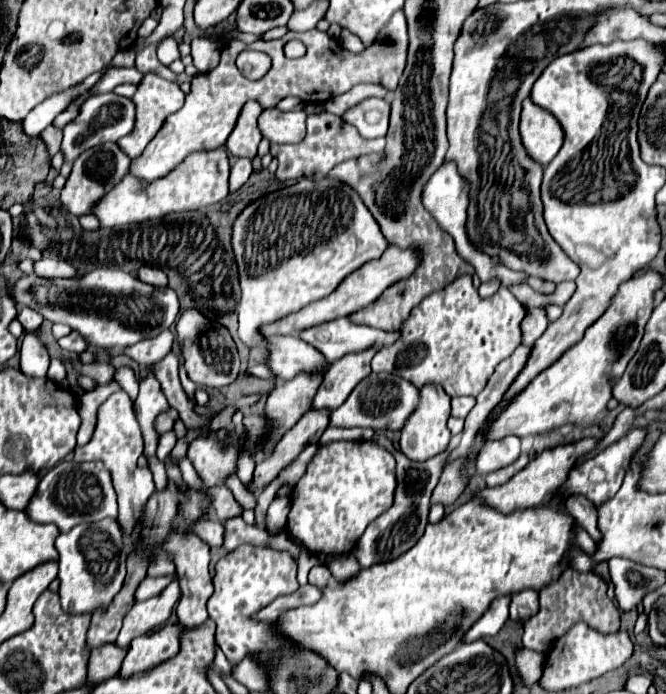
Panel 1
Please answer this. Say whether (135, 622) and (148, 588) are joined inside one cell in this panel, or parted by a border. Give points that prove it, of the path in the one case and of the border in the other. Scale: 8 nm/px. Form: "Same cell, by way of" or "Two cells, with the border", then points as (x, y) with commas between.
Two cells, with the border (137, 602), (147, 601), (152, 597), (156, 597), (156, 595), (160, 595), (170, 583), (177, 580)

